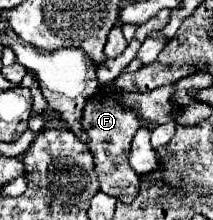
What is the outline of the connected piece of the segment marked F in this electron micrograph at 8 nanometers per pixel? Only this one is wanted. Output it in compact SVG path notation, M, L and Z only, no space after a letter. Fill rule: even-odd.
M99 87L95 97L91 97L91 101L87 101L87 105L85 105L83 131L89 135L87 145L95 159L95 171L97 171L97 177L101 183L101 191L123 203L133 201L137 197L139 185L141 185L139 175L131 169L131 165L127 161L131 139L139 127L141 127L141 121L139 121L137 113L133 109L121 105L119 97L115 95L115 87Z

